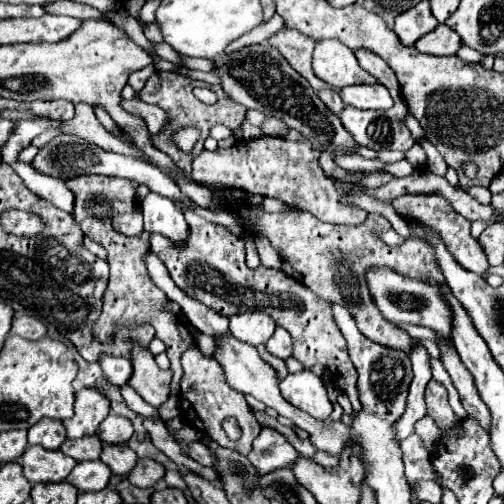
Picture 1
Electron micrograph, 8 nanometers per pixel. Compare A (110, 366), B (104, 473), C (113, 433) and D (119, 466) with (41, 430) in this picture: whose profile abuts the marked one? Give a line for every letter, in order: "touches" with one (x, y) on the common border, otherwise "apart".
A: apart
B: apart
C: apart
D: apart

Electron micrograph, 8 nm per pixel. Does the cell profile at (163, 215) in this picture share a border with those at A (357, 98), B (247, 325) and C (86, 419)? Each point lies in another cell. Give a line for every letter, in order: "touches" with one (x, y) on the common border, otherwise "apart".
A: apart
B: apart
C: apart

